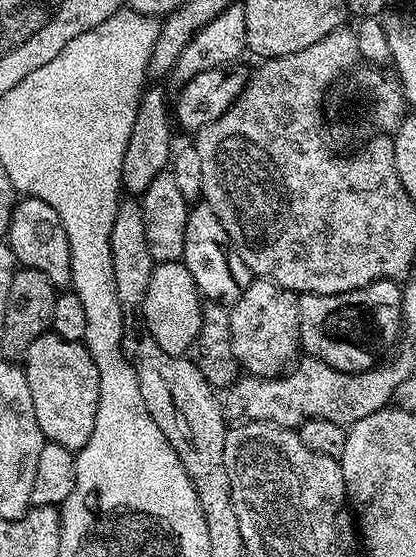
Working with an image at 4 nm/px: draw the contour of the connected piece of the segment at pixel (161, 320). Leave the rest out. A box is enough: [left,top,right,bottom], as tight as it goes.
[142,260,204,356]

